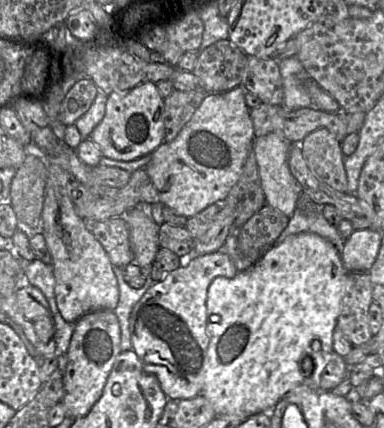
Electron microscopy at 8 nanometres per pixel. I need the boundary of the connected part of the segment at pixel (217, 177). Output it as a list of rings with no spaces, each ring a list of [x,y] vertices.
[[[237,86],[222,93],[207,93],[191,119],[171,142],[162,142],[152,153],[145,166],[149,179],[155,186],[160,203],[177,214],[192,217],[211,204],[221,204],[239,180],[250,148],[255,140],[250,109],[244,99],[244,89]]]

